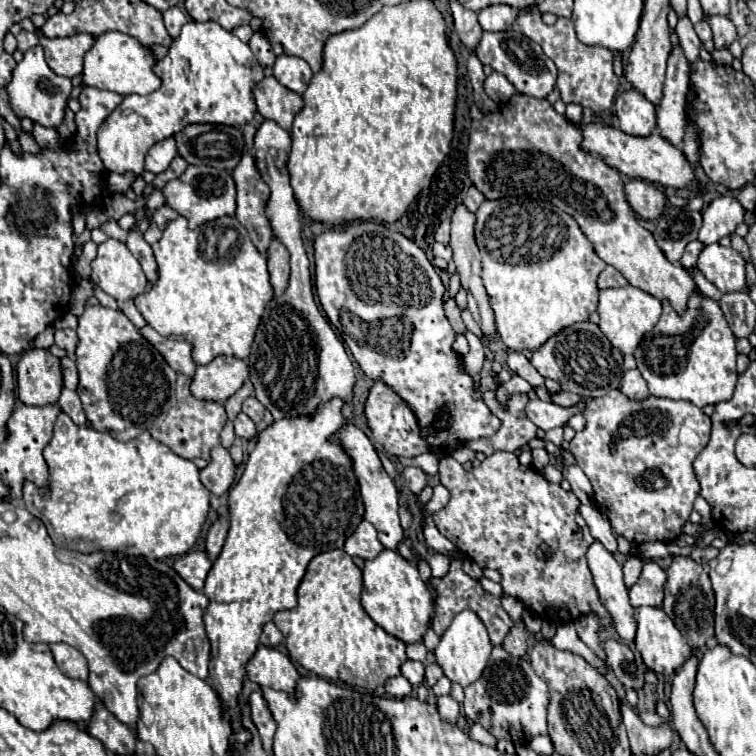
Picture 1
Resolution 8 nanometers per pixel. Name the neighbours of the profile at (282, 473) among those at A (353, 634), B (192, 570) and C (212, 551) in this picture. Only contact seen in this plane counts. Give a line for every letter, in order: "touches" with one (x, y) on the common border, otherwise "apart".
A: touches (301, 581)
B: touches (206, 576)
C: touches (225, 540)

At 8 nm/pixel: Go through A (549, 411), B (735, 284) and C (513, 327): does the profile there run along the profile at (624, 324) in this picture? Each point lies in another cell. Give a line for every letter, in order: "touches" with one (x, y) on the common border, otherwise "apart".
A: apart
B: apart
C: touches (598, 300)

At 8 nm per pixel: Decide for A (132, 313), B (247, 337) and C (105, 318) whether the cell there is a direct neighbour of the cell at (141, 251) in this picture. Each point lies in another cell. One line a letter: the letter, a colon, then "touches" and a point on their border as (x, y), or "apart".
A: apart
B: touches (156, 265)
C: apart

